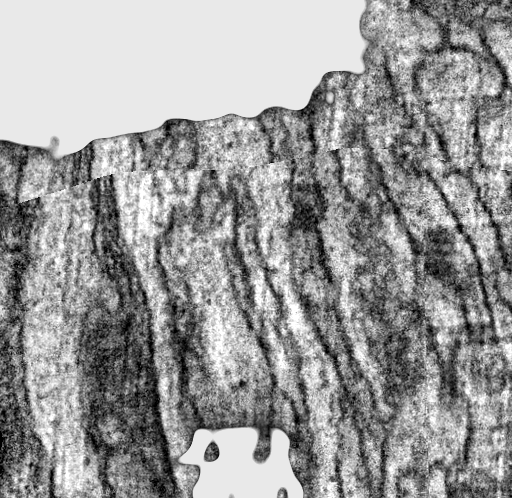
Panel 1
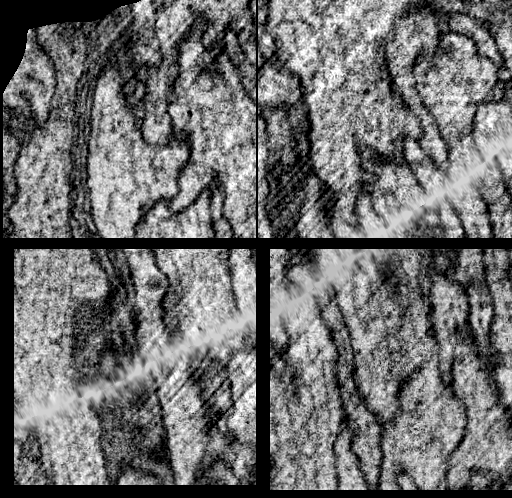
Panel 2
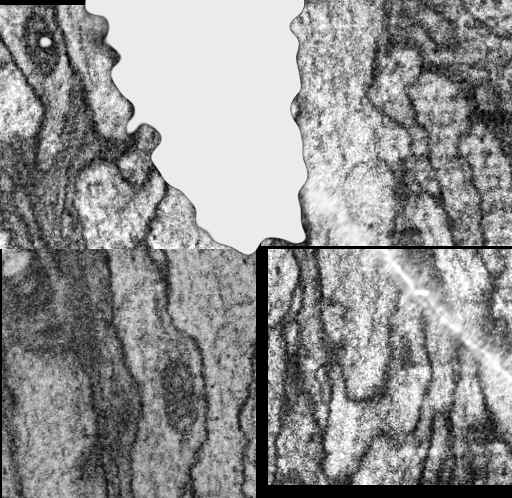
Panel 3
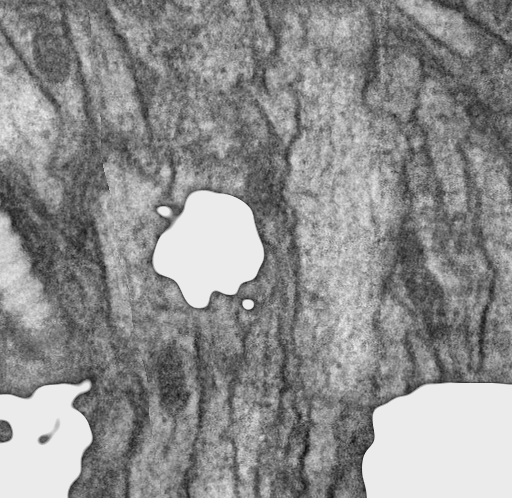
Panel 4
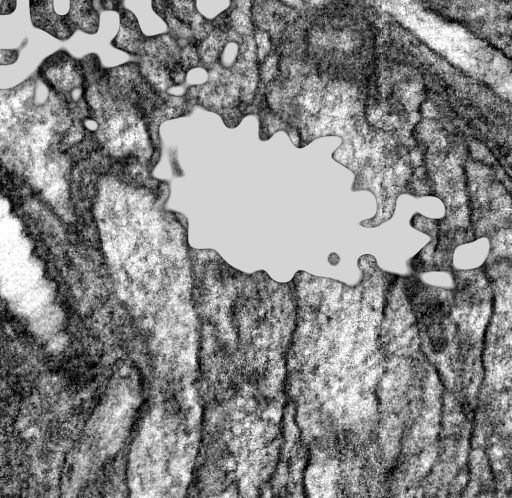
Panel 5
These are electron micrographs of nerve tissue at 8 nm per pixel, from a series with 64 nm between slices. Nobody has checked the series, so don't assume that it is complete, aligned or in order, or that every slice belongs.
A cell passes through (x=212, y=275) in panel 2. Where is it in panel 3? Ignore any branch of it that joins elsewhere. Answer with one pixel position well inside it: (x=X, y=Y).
(x=158, y=255)

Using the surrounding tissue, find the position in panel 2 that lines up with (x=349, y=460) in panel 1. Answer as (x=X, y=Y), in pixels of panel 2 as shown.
(x=346, y=435)

